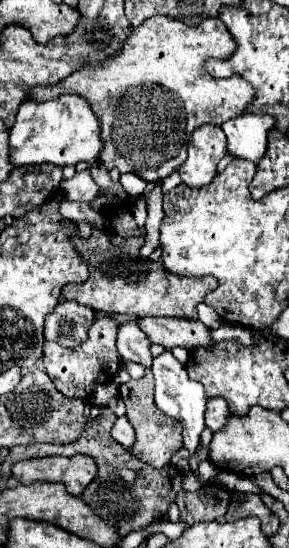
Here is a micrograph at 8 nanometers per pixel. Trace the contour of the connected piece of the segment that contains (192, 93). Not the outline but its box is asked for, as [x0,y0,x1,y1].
[32,16,256,182]

